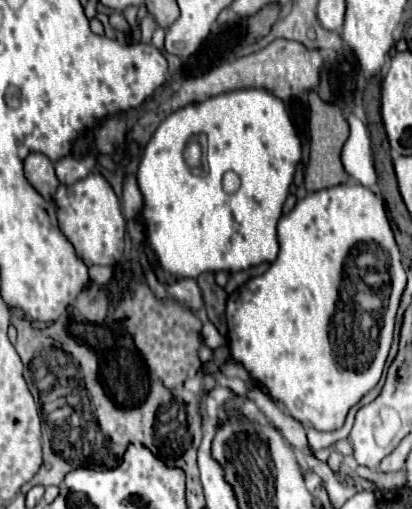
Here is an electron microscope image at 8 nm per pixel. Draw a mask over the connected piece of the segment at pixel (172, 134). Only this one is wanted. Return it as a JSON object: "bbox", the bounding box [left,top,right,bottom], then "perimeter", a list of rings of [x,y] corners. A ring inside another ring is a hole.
{"bbox":[138,88,302,278],"perimeter":[[[250,88],[226,92],[218,98],[210,98],[206,104],[188,104],[166,116],[144,148],[138,166],[138,186],[144,196],[142,224],[146,222],[148,244],[164,272],[172,278],[196,278],[202,272],[240,272],[262,262],[274,262],[274,256],[278,256],[276,224],[300,158],[302,146],[286,106],[268,90]],[[198,132],[208,134],[208,176],[190,174],[190,166],[200,160],[200,150],[196,144],[186,148],[186,140]],[[228,170],[234,170],[242,182],[232,196],[222,190],[222,176]]]}

